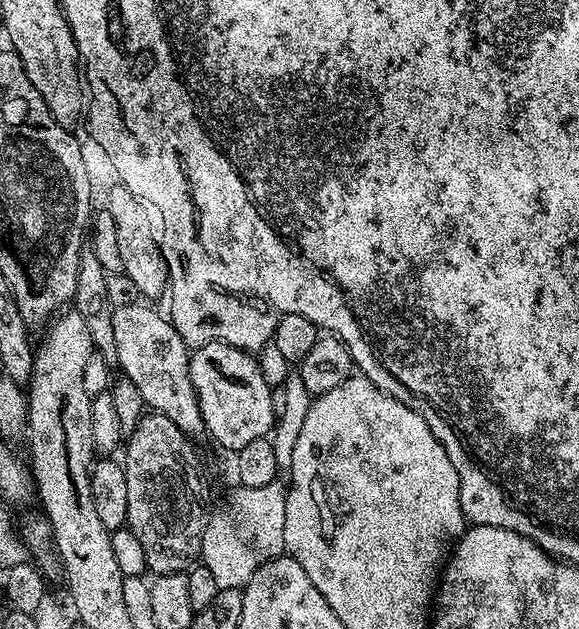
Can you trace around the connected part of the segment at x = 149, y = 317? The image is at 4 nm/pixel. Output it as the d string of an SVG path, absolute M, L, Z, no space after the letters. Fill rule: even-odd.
M137 303L112 310L114 344L118 347L120 360L119 372L134 381L149 410L166 415L184 433L203 434L204 420L188 366L190 346L183 341L163 312L155 313L148 305L151 304Z

